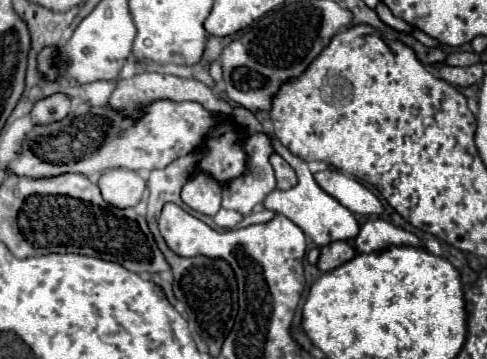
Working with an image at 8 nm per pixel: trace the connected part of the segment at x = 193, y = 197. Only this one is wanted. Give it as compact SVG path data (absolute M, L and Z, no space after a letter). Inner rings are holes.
M197 172L183 186L181 198L195 212L215 216L221 210L221 184L213 176Z

